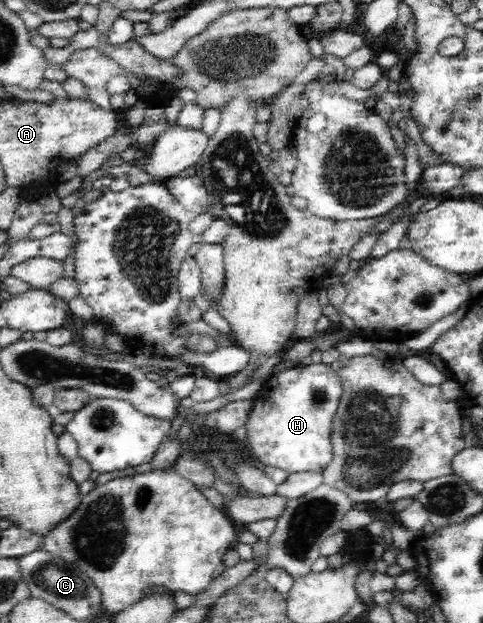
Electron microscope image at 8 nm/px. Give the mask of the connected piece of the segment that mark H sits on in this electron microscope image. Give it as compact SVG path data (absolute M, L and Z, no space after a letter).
M324 363L294 366L272 375L254 398L251 413L244 424L245 443L259 466L270 465L284 469L289 474L300 472L324 472L333 459L333 420L343 397L339 376Z

